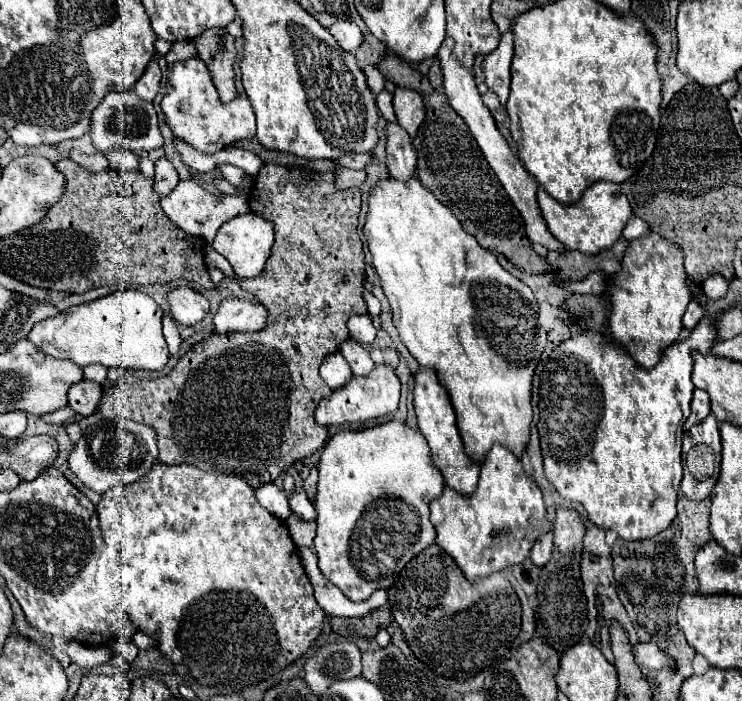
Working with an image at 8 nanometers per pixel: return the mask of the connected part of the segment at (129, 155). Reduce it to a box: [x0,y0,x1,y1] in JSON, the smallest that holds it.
[106,148,138,170]

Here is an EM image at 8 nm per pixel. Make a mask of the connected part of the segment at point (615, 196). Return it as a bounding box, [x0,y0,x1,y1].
[538,182,632,254]

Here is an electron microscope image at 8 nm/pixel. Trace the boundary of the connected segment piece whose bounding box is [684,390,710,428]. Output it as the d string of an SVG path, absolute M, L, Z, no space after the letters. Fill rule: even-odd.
M694 390L694 398L692 398L692 414L686 420L686 428L698 424L700 420L704 420L704 416L710 414L710 398L704 390Z

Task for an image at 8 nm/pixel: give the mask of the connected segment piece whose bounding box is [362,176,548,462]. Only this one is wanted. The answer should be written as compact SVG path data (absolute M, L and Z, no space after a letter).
M392 176L388 178L382 178L374 184L370 196L368 196L368 212L366 212L366 222L364 222L364 228L362 228L364 236L366 236L366 242L368 242L368 248L370 248L370 254L372 254L372 264L378 272L378 280L380 280L380 286L392 306L392 314L394 314L394 326L400 330L400 338L402 342L406 344L406 348L410 350L410 354L418 360L420 366L424 368L434 368L442 386L448 390L450 394L450 400L454 404L454 410L456 410L456 416L458 416L458 430L462 434L462 440L464 440L464 446L466 446L466 452L468 456L472 456L474 460L482 462L486 452L492 448L492 444L504 444L510 448L510 452L514 452L518 458L522 456L526 444L528 444L528 438L530 438L530 422L532 422L532 376L534 376L534 368L536 368L536 362L540 360L540 354L546 346L546 330L540 328L538 324L538 302L532 294L532 290L520 282L518 278L514 278L510 272L506 272L498 260L496 260L496 254L490 252L490 250L484 250L474 236L470 236L462 224L456 220L456 216L436 200L436 196L422 186L422 182L412 176L410 180L394 180Z

